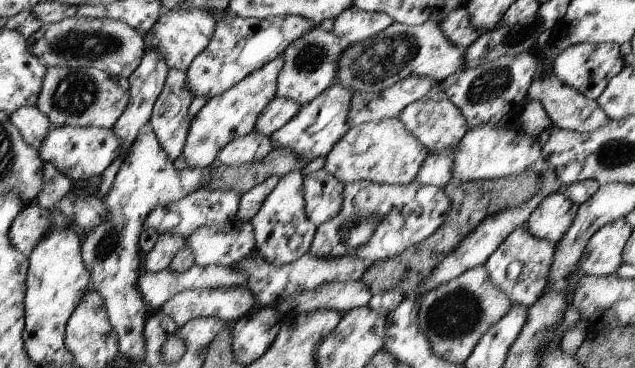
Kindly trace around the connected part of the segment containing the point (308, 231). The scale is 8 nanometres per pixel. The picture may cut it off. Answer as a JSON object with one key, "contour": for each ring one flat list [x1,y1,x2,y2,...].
{"contour":[[301,172,282,175,273,191,264,199,259,211,250,219,257,240,257,253,270,264,285,265,297,261,310,251,316,225,307,217]]}

